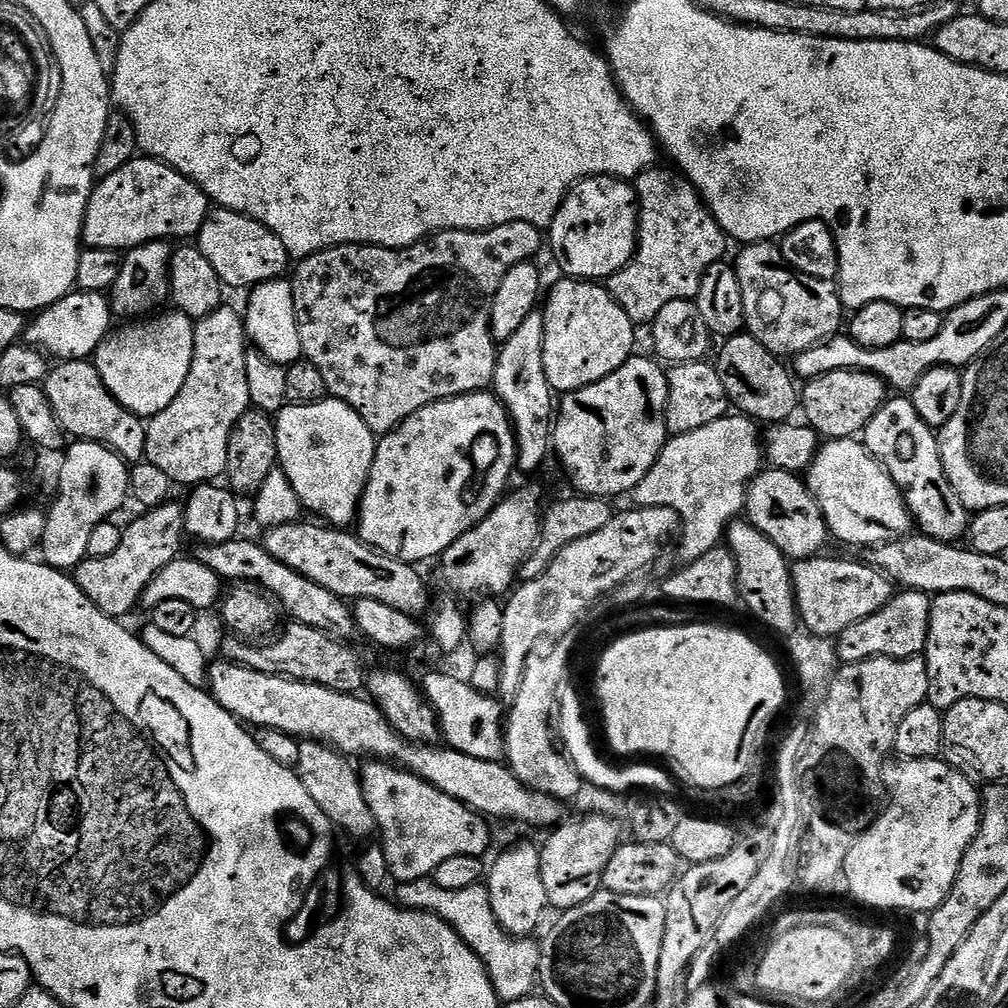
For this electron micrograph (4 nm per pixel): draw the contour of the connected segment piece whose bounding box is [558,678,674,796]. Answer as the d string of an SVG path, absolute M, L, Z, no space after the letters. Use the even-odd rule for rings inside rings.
M564 679L558 686L558 700L560 718L558 726L564 729L566 736L562 740L565 753L572 764L579 770L581 777L592 787L592 785L604 790L612 791L612 794L626 794L635 790L651 790L662 796L670 796L674 793L673 780L660 768L652 766L636 766L628 770L618 770L607 766L596 754L593 746L590 744L590 730L583 716L582 700L572 684L571 679ZM640 788L640 789L634 789Z

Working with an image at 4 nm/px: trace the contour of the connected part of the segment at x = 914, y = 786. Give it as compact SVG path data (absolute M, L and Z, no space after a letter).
M943 758L930 760L893 759L884 766L884 787L886 789L886 807L877 816L872 825L861 836L857 836L854 843L852 843L852 849L844 863L843 879L848 879L848 888L852 891L853 898L858 903L865 904L868 908L901 908L904 912L930 914L948 897L950 890L955 886L958 870L962 866L966 850L972 845L976 835L980 833L980 817L982 815L981 789L973 781L965 778L958 770L954 770L949 766L948 761Z

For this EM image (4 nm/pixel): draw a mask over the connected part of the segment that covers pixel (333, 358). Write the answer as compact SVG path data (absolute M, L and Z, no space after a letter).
M506 222L506 226L494 226L481 232L437 232L408 248L380 248L376 244L339 244L305 256L297 263L300 265L297 266L296 273L294 268L290 276L294 290L294 314L298 318L298 338L302 338L303 359L318 366L328 387L329 397L341 400L346 406L353 408L358 418L362 418L370 431L377 434L392 432L406 418L418 414L418 410L439 400L491 389L498 355L497 341L492 339L492 333L488 331L494 294L498 294L502 278L506 278L513 266L536 258L540 247L545 247L545 244L545 233L530 222Z

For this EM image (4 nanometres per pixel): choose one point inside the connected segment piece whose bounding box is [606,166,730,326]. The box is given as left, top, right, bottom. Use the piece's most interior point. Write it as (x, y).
(679, 239)

